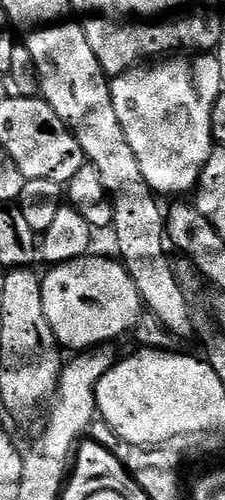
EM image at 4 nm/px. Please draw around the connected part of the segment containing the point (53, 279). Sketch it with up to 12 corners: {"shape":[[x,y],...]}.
{"shape":[[88,254],[42,273],[64,349],[134,329],[145,305],[126,266]]}

